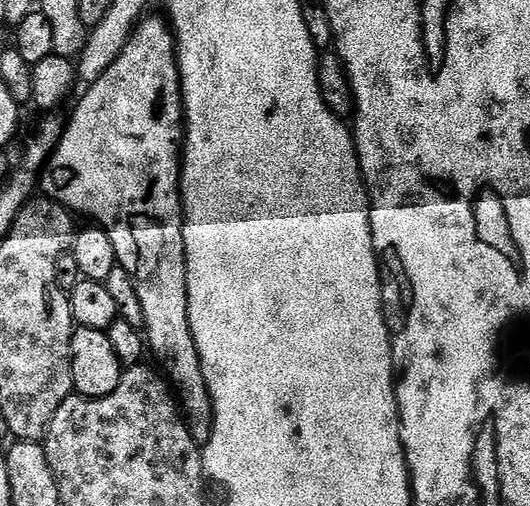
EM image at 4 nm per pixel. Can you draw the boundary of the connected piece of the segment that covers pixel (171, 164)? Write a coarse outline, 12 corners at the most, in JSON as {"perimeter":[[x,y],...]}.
{"perimeter":[[141,18],[42,171],[110,236],[192,439],[176,40]]}

